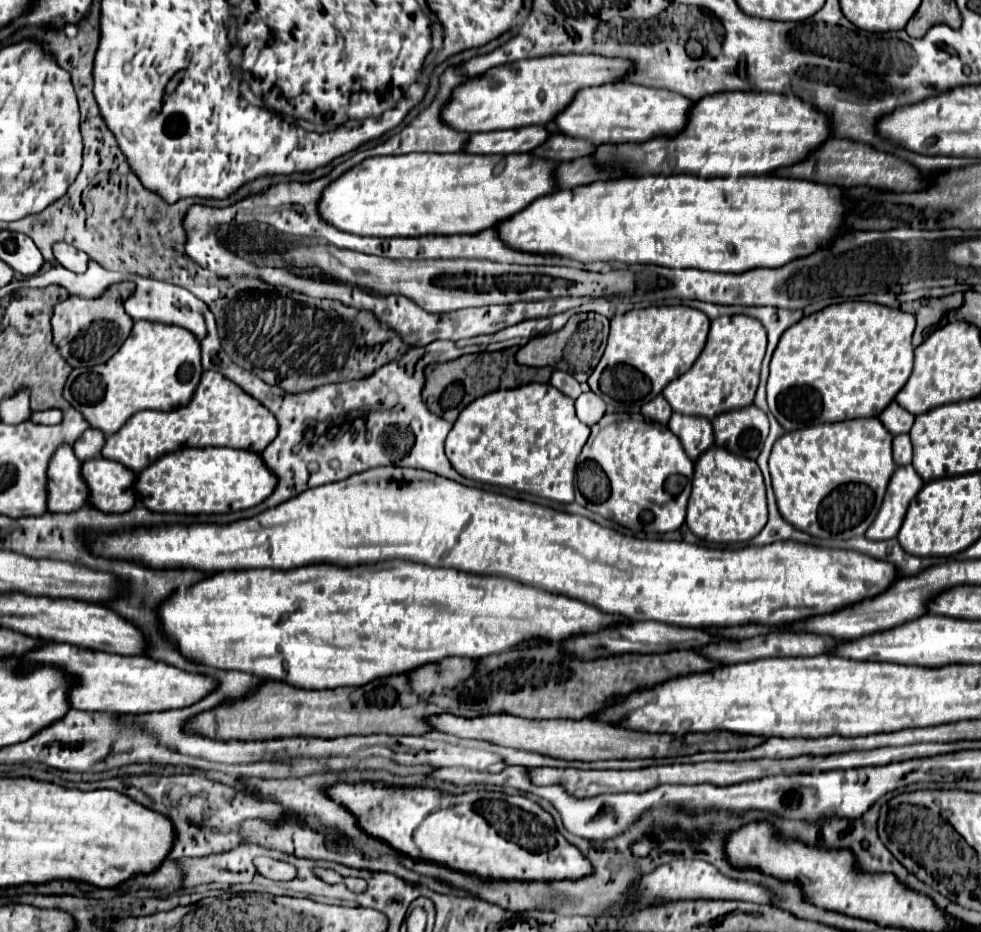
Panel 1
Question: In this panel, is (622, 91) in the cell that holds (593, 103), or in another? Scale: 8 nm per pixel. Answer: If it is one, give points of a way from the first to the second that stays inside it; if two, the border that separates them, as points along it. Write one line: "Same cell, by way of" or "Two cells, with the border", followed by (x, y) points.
Same cell, by way of (599, 104), (605, 97)

